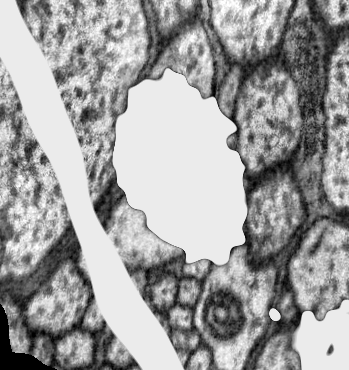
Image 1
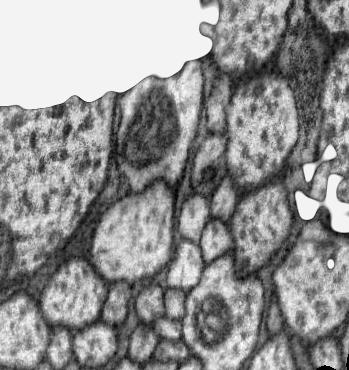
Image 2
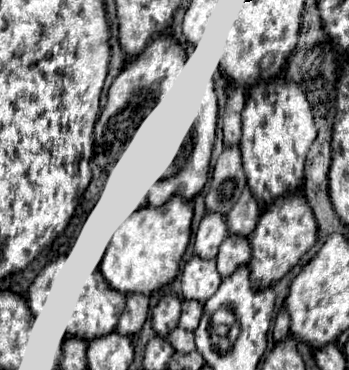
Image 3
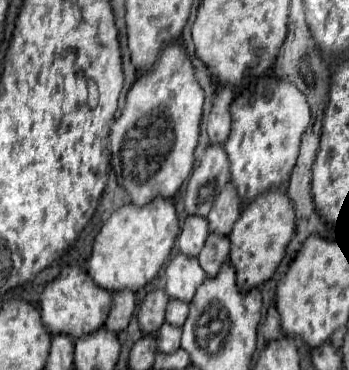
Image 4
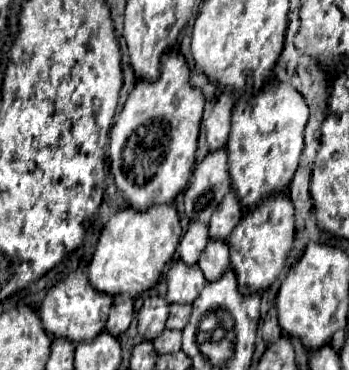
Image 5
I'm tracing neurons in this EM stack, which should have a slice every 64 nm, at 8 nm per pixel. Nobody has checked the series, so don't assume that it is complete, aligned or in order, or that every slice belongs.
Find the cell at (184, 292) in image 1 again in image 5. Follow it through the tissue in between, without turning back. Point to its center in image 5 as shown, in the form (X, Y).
(179, 314)

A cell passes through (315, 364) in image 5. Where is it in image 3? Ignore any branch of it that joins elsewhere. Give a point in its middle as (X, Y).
(332, 363)

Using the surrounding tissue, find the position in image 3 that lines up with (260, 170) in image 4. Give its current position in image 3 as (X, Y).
(277, 178)

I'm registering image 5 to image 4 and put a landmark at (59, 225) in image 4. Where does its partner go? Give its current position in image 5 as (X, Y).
(59, 225)

